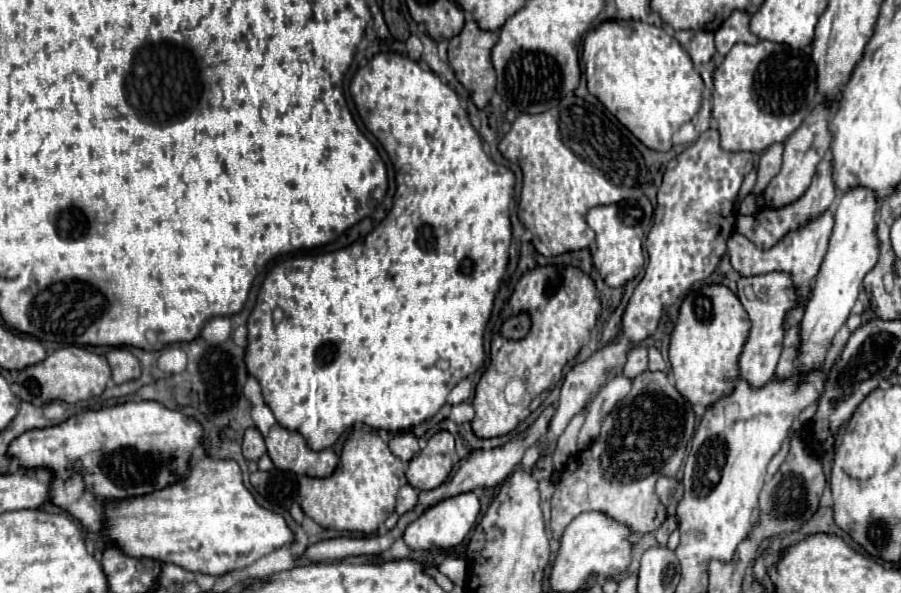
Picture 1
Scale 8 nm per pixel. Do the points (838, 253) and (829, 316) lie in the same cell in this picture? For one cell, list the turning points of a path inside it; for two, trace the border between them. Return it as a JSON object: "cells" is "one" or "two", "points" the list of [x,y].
{"cells":"one","points":[[835,285]]}

